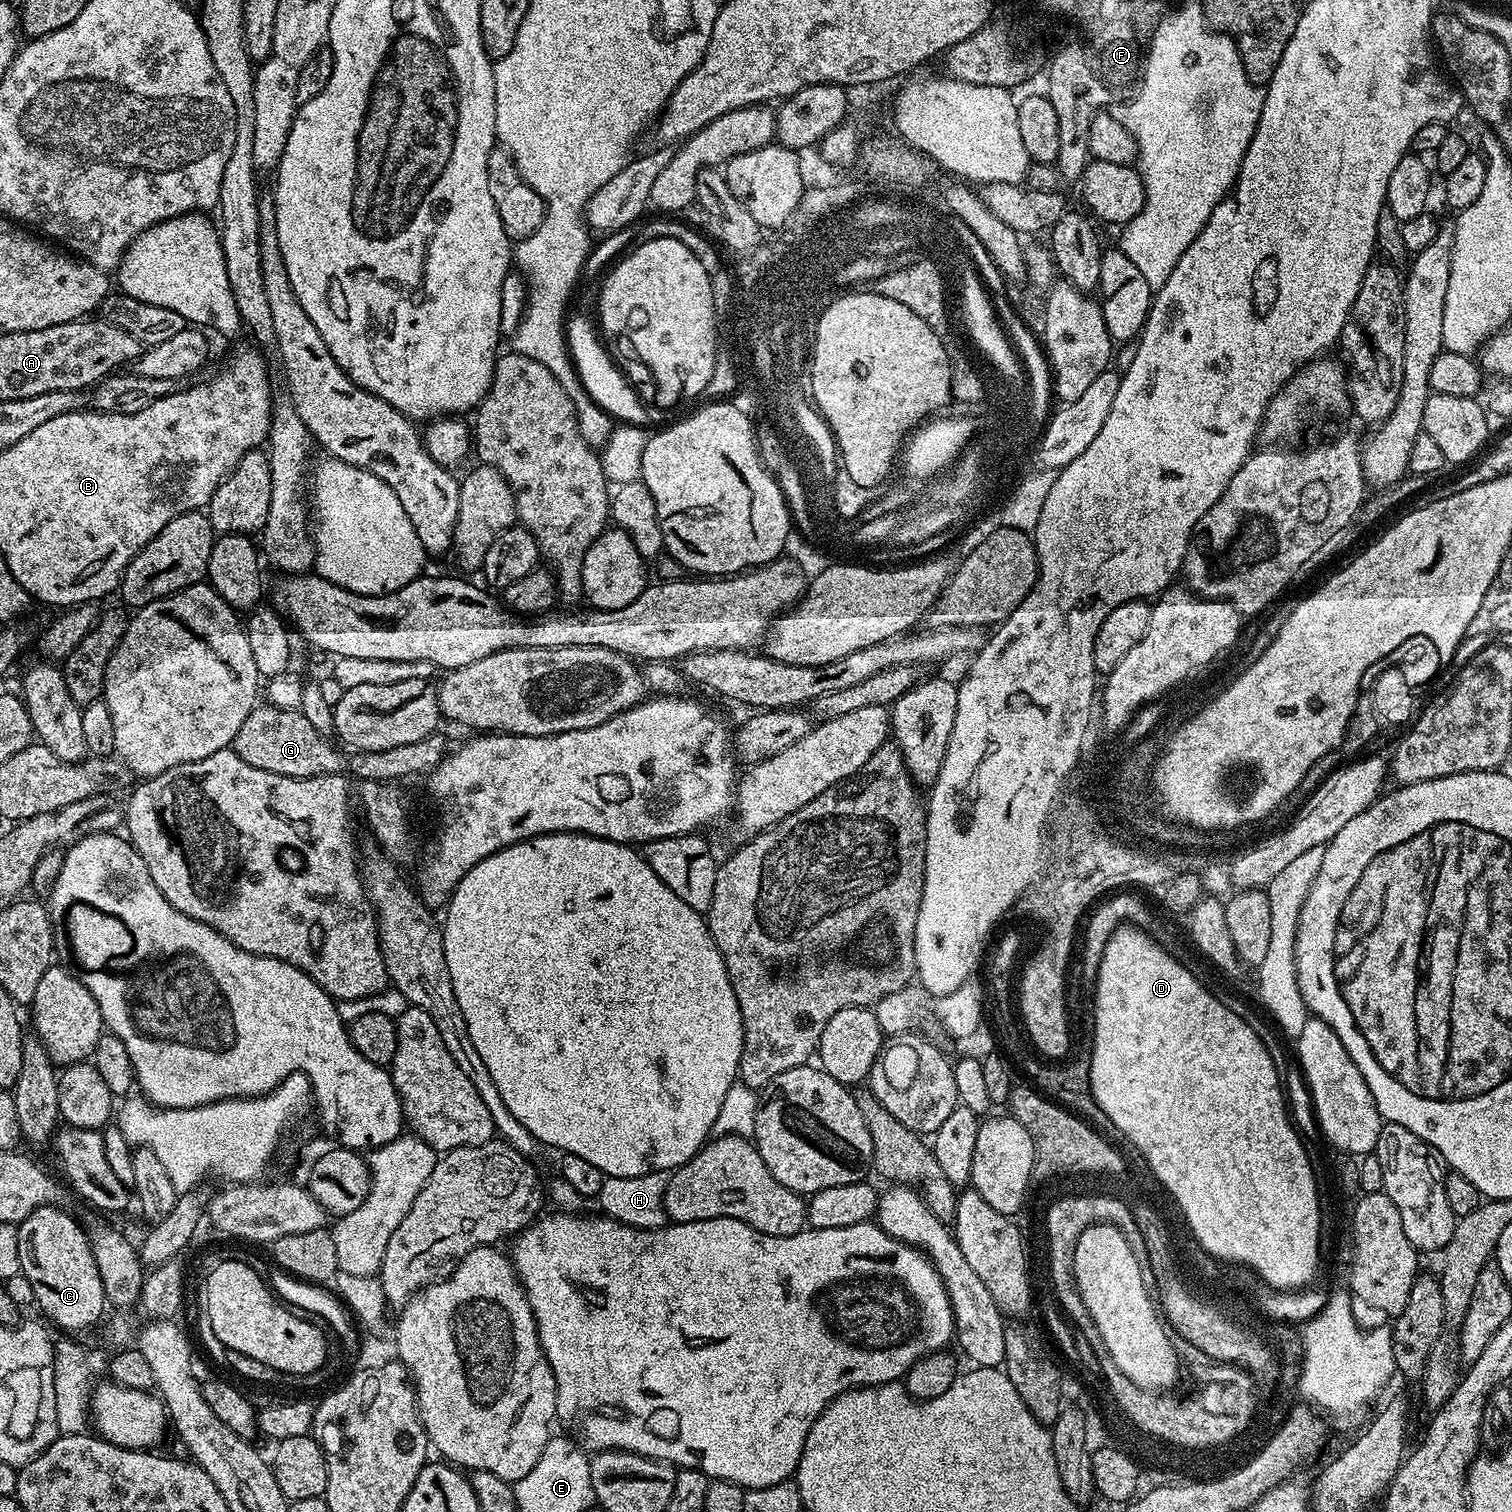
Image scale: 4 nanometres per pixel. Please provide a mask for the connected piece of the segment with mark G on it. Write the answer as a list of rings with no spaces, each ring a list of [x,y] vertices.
[[[264,702],[242,722],[242,730],[238,730],[230,747],[242,762],[250,762],[250,766],[258,766],[258,770],[270,770],[270,774],[290,778],[314,778],[334,776],[341,771],[344,764],[341,749],[332,743],[329,737],[318,734],[299,710],[278,710],[273,704]]]

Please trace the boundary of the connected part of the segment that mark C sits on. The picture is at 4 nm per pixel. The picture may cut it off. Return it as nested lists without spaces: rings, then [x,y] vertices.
[[[49,1206],[34,1210],[34,1214],[30,1214],[22,1223],[18,1225],[18,1262],[23,1276],[30,1278],[30,1286],[34,1286],[34,1294],[36,1295],[36,1304],[41,1308],[54,1323],[60,1328],[65,1328],[65,1333],[80,1334],[83,1328],[88,1328],[91,1324],[96,1324],[100,1320],[100,1315],[106,1309],[106,1301],[104,1298],[104,1287],[102,1286],[102,1274],[98,1274],[98,1262],[94,1262],[94,1254],[92,1253],[92,1242],[87,1231],[83,1232],[80,1229],[80,1224],[68,1212],[63,1212],[65,1209],[60,1206]]]

